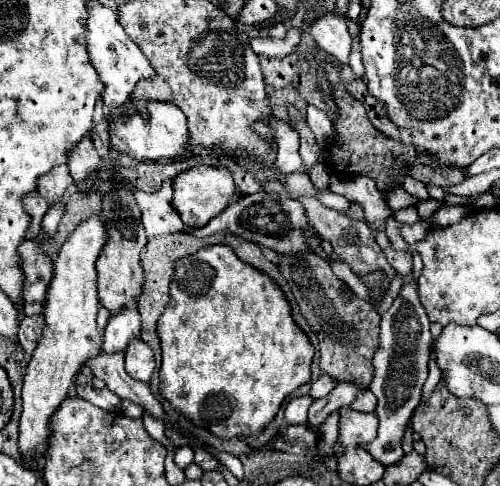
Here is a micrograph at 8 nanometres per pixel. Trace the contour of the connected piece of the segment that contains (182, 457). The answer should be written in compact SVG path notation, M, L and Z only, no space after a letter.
M183 446L183 448L177 448L177 450L175 450L173 462L175 462L179 468L185 468L191 460L193 460L193 450L191 450L189 446Z

